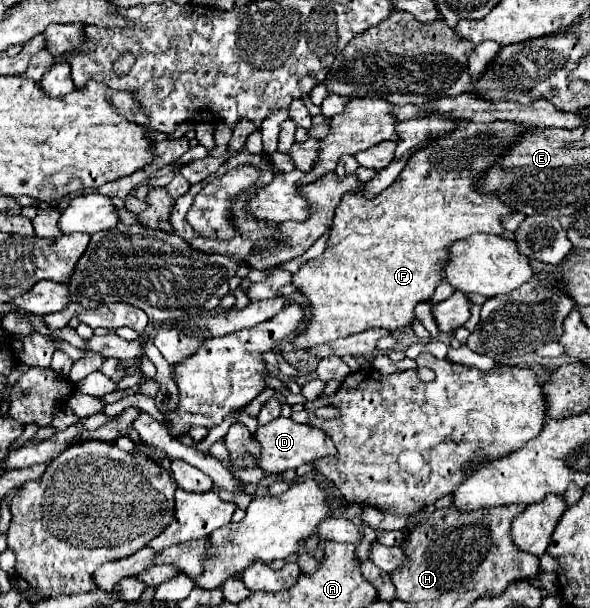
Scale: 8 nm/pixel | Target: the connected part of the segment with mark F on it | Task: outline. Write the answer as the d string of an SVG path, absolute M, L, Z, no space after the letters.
M460 122L458 128L444 136L444 138L438 138L434 140L432 144L428 144L426 148L418 150L406 164L406 168L402 170L402 174L396 178L396 182L392 186L388 186L384 192L380 192L378 196L374 198L364 198L364 196L354 196L354 194L346 194L342 198L342 202L338 204L336 208L336 214L334 214L334 224L330 228L330 236L328 236L328 242L326 242L326 250L318 256L318 258L312 258L308 262L304 262L300 266L298 272L292 274L292 284L308 298L308 304L312 306L312 316L310 316L310 322L306 326L306 330L302 334L298 334L292 344L294 348L308 348L308 346L318 346L318 344L326 344L326 342L332 342L332 340L338 340L338 338L344 338L344 336L350 336L350 334L356 334L356 332L364 332L364 330L370 330L370 328L386 328L386 330L398 330L398 328L404 328L408 326L412 320L414 320L414 306L422 300L428 300L432 298L436 286L440 284L440 280L444 280L444 272L442 272L442 262L448 260L448 246L460 238L468 238L470 234L476 234L476 232L484 232L484 234L502 234L504 228L500 224L500 218L504 214L510 214L514 212L510 206L502 204L496 196L486 196L486 194L478 194L476 192L476 176L482 176L482 172L486 172L494 162L496 158L506 152L506 146L510 146L514 142L514 136L518 136L518 132L524 132L524 126L520 124L514 124L514 122L490 122L490 124L484 124L484 122Z

